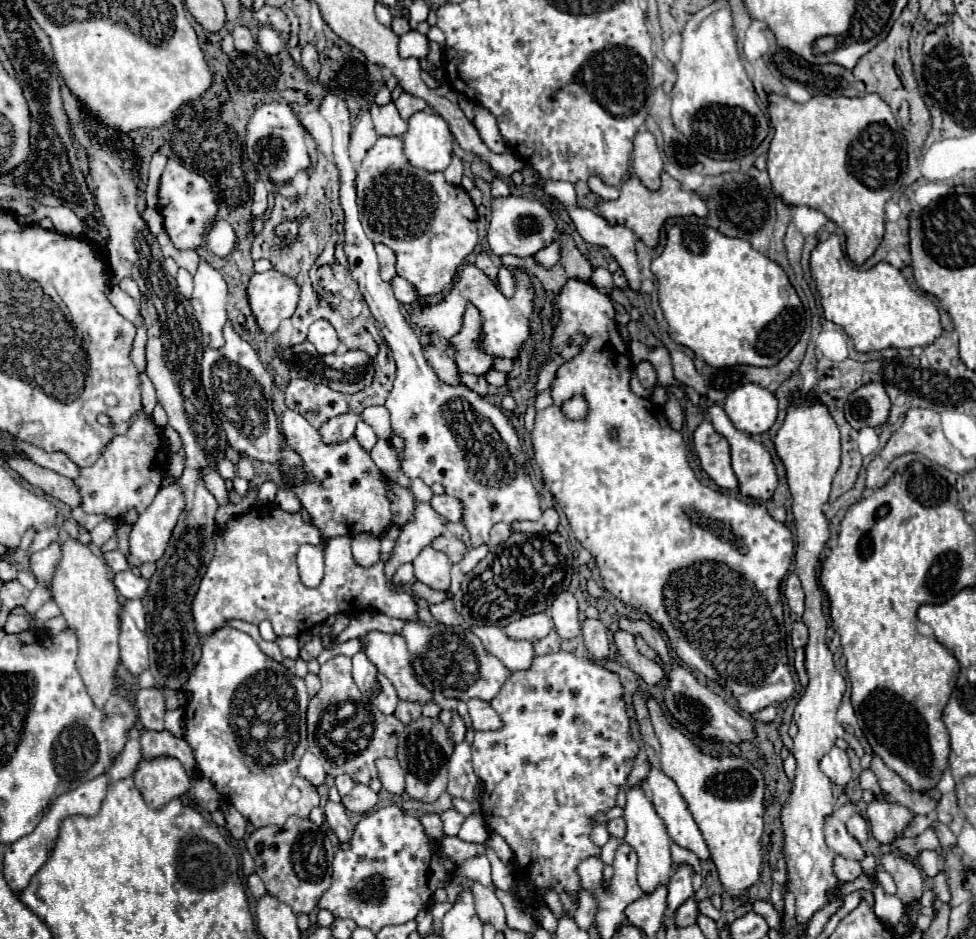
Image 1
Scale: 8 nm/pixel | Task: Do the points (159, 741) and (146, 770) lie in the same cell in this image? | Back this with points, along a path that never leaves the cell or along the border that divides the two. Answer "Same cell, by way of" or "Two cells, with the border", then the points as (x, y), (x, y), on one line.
Two cells, with the border (143, 759), (149, 760), (152, 758), (159, 758), (160, 756), (171, 756), (172, 758), (177, 758), (179, 761), (184, 762), (187, 773), (192, 777)

